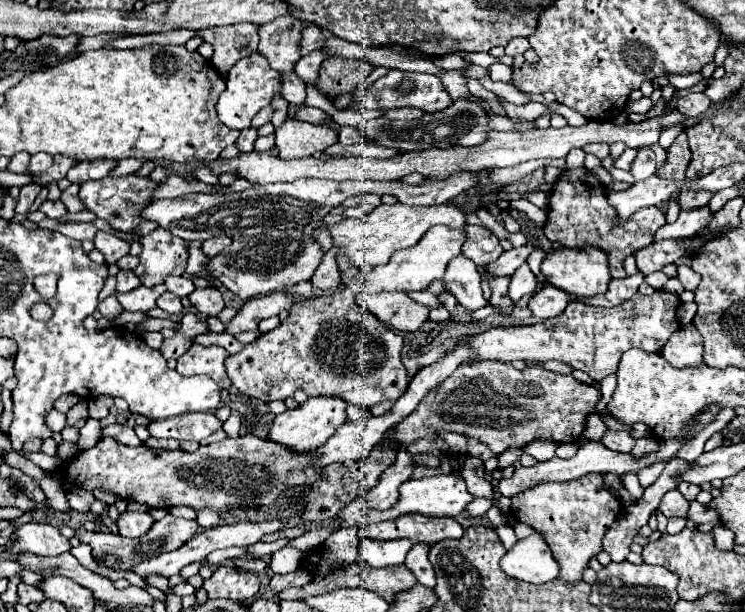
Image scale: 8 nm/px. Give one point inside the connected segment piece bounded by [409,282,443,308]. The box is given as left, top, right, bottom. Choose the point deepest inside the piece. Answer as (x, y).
(428, 297)

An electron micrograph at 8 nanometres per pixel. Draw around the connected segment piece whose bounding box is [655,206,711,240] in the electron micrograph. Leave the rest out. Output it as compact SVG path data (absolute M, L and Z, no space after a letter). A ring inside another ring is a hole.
M701 206L701 208L695 208L695 210L687 210L687 212L681 210L677 222L663 226L663 228L657 232L655 240L667 240L667 238L679 240L679 238L689 238L689 236L693 236L697 230L701 230L703 226L707 226L709 220L711 220L711 210L709 210L709 206Z

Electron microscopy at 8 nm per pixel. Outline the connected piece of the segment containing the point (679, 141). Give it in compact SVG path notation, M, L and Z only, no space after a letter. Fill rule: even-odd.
M681 132L675 142L667 148L667 160L665 164L657 170L657 176L661 178L673 178L677 182L685 180L685 170L687 170L687 162L691 160L691 150L687 146L687 134Z

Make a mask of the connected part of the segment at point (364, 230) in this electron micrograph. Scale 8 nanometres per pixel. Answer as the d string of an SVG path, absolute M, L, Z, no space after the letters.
M401 202L387 206L381 204L377 206L371 214L353 220L345 218L339 224L327 226L331 238L333 238L333 248L337 248L337 256L345 256L351 266L361 268L361 266L379 266L385 264L395 250L405 250L415 246L423 234L435 226L435 224L445 224L445 226L463 226L465 224L465 212L457 204L443 204L443 206L405 206Z

